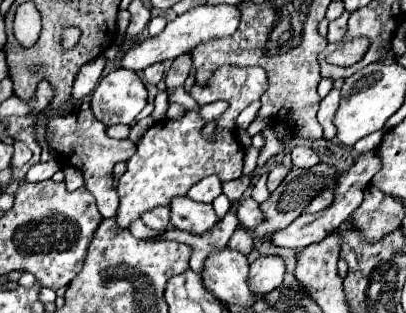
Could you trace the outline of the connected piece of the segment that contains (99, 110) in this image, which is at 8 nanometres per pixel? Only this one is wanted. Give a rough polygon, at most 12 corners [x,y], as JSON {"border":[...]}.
{"border":[[111,70],[93,90],[105,126],[131,124],[147,104],[133,70]]}

